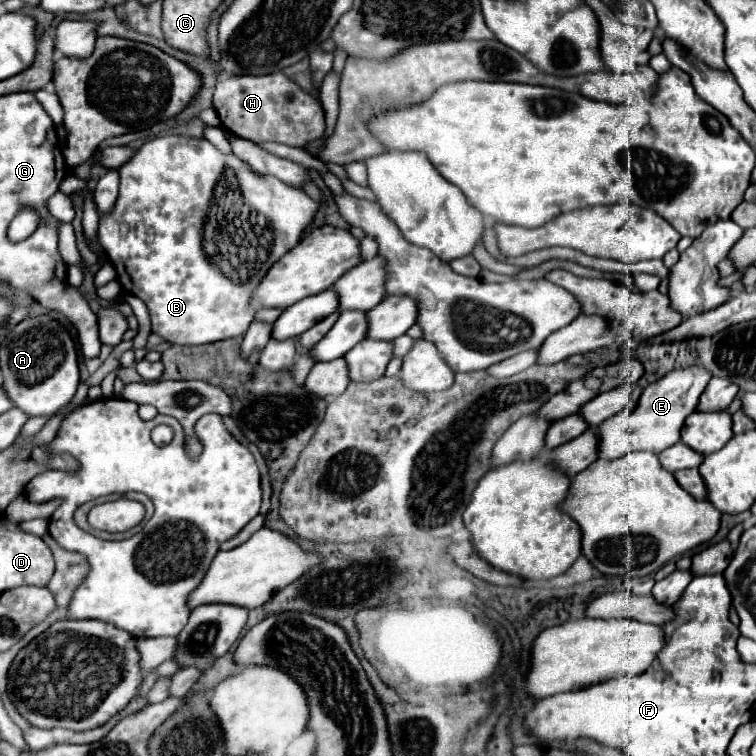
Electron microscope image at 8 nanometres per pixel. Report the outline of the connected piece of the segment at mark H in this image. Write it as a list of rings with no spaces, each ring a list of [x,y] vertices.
[[[282,72],[266,76],[230,76],[216,84],[214,108],[222,126],[250,142],[280,142],[304,148],[324,136],[324,110],[310,94],[298,88]]]

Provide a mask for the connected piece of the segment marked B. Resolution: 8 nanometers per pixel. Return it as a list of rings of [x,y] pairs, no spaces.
[[[162,136],[158,140],[146,142],[126,164],[120,166],[120,196],[116,200],[114,210],[108,216],[100,218],[98,240],[100,240],[102,248],[104,248],[104,252],[108,254],[112,266],[118,272],[120,286],[126,292],[138,296],[148,306],[148,314],[150,314],[150,320],[152,320],[152,332],[154,334],[162,336],[170,344],[208,344],[208,342],[218,342],[218,340],[226,340],[226,338],[232,338],[232,336],[242,336],[246,332],[246,328],[250,326],[250,322],[254,318],[254,312],[256,312],[250,306],[250,296],[252,296],[254,288],[258,286],[262,276],[268,272],[268,268],[282,254],[286,254],[290,248],[294,248],[300,242],[304,230],[308,228],[308,224],[312,224],[316,212],[318,212],[318,202],[314,202],[304,190],[292,188],[292,186],[288,186],[288,184],[284,184],[284,182],[280,182],[280,180],[276,180],[272,176],[258,176],[256,172],[250,170],[250,166],[246,162],[242,162],[236,156],[224,156],[218,148],[214,148],[204,138]]]

